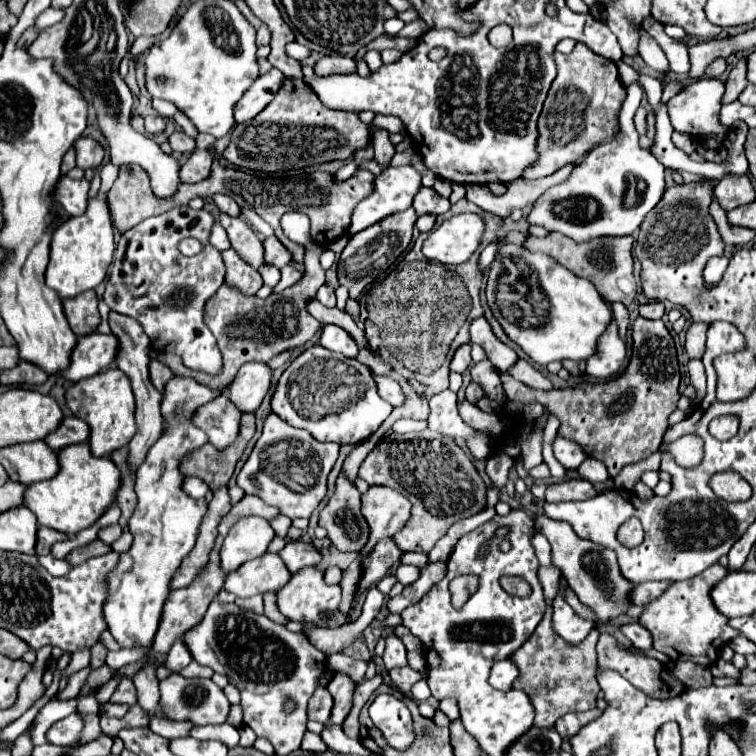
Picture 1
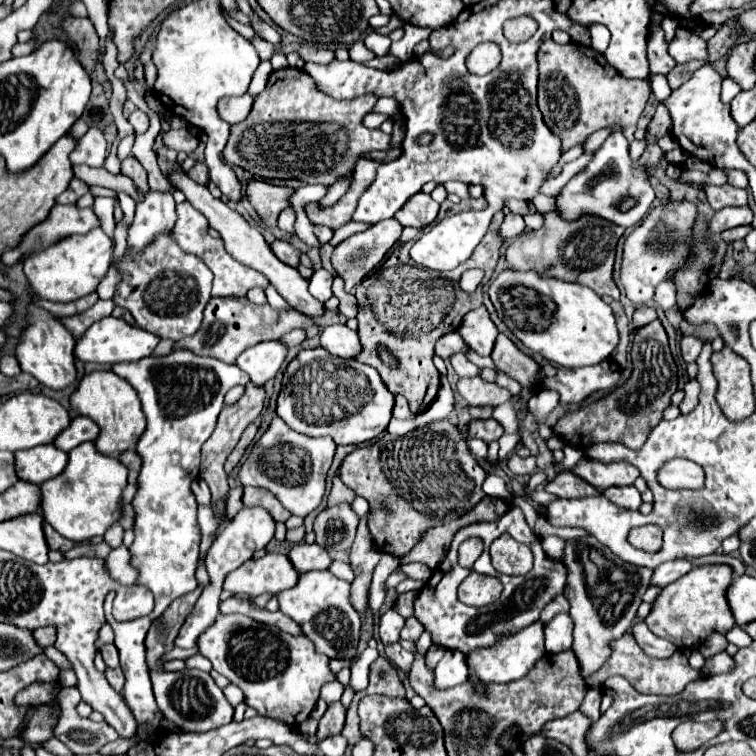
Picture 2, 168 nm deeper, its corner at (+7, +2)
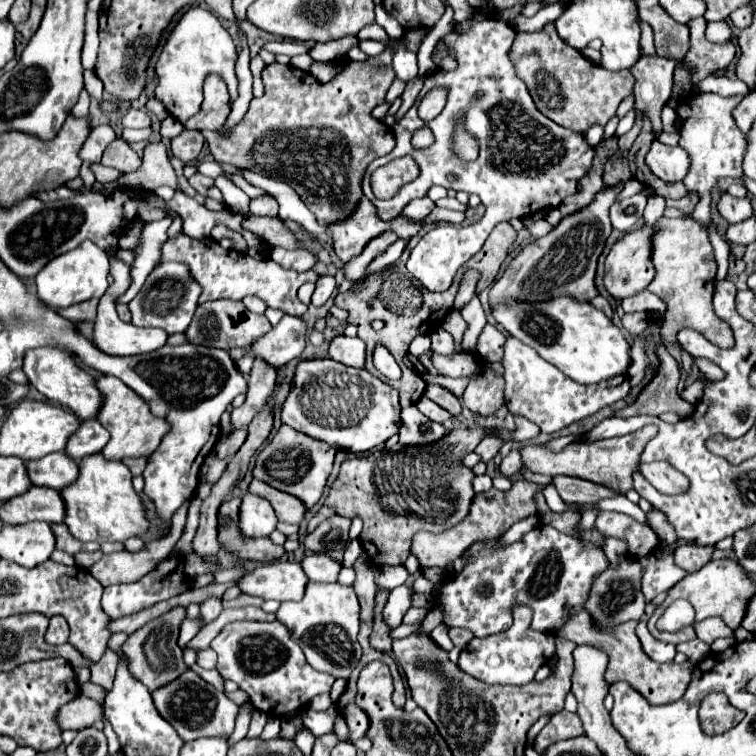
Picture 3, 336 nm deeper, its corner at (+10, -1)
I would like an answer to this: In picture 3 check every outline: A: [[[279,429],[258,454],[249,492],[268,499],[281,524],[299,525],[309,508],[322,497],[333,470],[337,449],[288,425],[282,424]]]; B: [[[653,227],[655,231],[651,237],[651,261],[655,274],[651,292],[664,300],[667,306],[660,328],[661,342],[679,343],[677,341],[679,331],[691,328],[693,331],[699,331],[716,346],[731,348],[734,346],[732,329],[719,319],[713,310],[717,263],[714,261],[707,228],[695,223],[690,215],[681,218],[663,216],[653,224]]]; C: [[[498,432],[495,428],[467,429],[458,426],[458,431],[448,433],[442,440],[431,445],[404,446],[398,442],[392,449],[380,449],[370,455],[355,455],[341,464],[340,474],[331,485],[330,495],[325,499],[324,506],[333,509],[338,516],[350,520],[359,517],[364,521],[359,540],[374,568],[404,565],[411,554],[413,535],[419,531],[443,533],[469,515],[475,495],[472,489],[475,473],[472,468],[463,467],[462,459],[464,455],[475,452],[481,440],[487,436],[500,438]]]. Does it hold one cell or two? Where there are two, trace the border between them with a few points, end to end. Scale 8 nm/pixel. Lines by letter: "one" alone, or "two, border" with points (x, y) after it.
A: two, border (254, 478), (263, 480), (276, 489), (294, 495), (308, 508)
B: one
C: one

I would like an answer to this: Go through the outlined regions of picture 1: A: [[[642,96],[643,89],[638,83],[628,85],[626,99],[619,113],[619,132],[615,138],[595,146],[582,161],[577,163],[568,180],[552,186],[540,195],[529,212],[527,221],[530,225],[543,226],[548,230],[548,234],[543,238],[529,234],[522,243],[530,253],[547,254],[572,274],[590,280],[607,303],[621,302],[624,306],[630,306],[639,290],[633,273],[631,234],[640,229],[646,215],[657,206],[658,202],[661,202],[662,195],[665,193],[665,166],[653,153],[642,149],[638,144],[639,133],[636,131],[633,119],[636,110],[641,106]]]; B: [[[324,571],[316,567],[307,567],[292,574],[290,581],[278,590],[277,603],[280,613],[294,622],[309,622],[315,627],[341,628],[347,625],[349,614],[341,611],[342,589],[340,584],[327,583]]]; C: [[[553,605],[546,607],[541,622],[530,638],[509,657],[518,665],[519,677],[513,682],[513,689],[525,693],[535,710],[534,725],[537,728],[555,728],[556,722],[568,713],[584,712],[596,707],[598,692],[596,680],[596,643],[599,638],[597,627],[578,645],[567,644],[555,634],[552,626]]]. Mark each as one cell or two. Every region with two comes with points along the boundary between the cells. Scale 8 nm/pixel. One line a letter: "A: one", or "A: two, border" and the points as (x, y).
A: two, border (548, 231), (560, 231), (576, 241), (585, 241), (601, 235), (630, 235)
B: one
C: one

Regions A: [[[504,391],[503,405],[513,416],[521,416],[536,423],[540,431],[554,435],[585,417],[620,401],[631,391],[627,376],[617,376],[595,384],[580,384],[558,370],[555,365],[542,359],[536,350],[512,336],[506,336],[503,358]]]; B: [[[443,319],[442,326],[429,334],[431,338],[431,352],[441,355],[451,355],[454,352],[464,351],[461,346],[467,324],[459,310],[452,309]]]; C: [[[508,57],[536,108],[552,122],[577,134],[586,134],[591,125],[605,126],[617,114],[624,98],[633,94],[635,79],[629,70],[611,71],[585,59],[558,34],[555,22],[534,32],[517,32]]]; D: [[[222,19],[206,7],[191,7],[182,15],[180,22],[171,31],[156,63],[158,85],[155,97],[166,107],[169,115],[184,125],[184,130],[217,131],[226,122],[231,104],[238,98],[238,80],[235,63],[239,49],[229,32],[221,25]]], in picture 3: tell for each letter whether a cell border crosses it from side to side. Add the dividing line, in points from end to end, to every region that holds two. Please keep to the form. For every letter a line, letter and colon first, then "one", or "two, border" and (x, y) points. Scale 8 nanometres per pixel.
A: one
B: two, border (440, 326), (453, 339), (453, 347), (456, 351)
C: one
D: two, border (231, 102), (222, 79), (214, 72), (209, 73), (203, 80), (200, 109), (182, 123)

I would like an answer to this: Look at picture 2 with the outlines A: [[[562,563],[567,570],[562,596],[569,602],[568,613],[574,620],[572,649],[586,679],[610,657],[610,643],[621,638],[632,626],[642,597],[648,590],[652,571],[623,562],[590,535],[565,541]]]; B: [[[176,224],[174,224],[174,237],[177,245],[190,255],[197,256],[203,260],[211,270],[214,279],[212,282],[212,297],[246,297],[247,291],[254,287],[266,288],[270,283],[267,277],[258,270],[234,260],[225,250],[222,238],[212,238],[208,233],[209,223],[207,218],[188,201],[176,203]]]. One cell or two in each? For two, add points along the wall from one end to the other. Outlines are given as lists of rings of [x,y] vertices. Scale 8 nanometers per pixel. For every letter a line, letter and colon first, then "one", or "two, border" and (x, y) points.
A: one
B: one

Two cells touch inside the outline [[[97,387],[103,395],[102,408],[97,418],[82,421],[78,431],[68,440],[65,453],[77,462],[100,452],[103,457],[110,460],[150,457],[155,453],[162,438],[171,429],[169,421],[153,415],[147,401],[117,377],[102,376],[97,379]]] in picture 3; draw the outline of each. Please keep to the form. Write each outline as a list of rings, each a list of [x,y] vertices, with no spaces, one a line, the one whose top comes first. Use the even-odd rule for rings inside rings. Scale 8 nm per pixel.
[[[114,376],[97,379],[97,387],[103,395],[102,408],[97,420],[110,432],[110,442],[102,451],[103,457],[110,460],[150,457],[160,446],[162,438],[168,434],[171,425],[166,418],[153,415],[147,401],[128,388],[122,380]]]
[[[97,418],[82,421],[78,431],[68,440],[65,453],[80,462],[86,456],[102,452],[110,442],[110,436]]]

